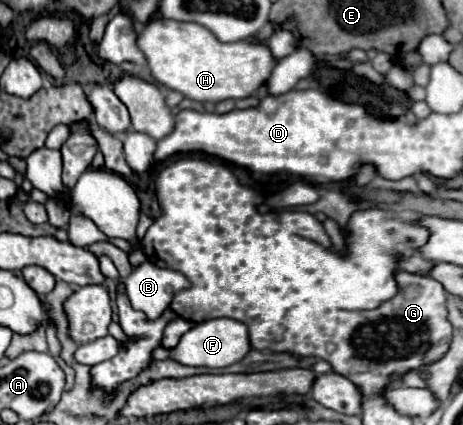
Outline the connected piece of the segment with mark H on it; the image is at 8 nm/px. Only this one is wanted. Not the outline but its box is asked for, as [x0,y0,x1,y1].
[138,19,276,101]

